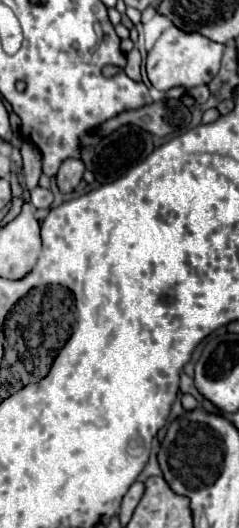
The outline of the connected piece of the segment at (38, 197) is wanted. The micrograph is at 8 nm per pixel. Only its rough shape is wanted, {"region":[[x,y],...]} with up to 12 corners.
{"region":[[35,187],[31,203],[37,209],[49,209],[53,195],[49,189]]}

